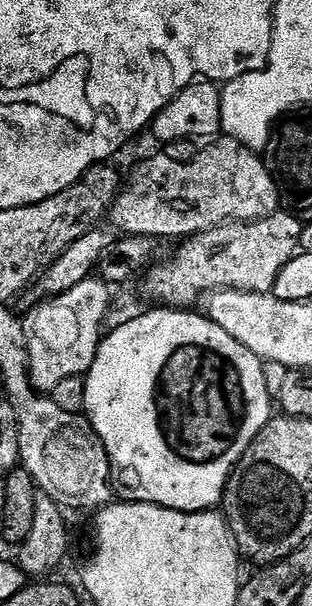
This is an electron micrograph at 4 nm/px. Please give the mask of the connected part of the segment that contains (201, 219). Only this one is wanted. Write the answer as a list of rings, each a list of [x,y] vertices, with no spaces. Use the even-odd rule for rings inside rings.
[[[227,137],[213,138],[201,147],[204,148],[185,163],[180,159],[171,159],[168,155],[152,155],[145,163],[140,163],[133,169],[132,176],[129,179],[127,176],[126,182],[110,204],[112,223],[120,230],[121,236],[147,235],[157,241],[183,241],[229,221],[264,219],[278,211],[276,186],[268,166],[257,152],[243,147],[236,139]]]

